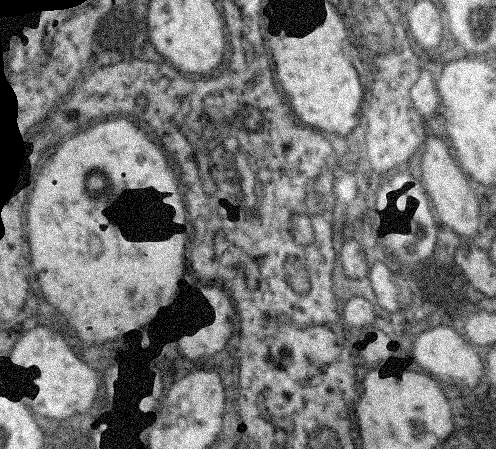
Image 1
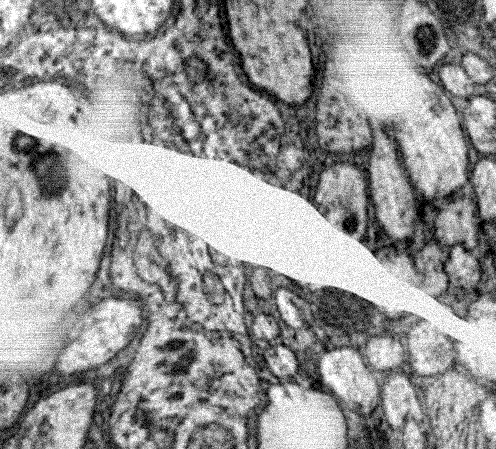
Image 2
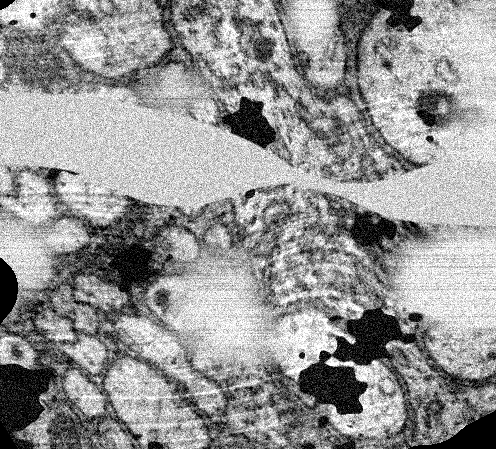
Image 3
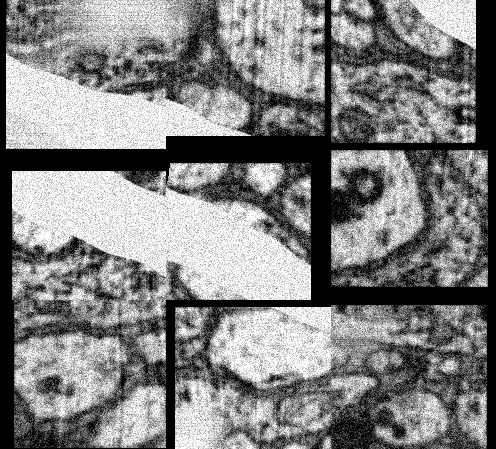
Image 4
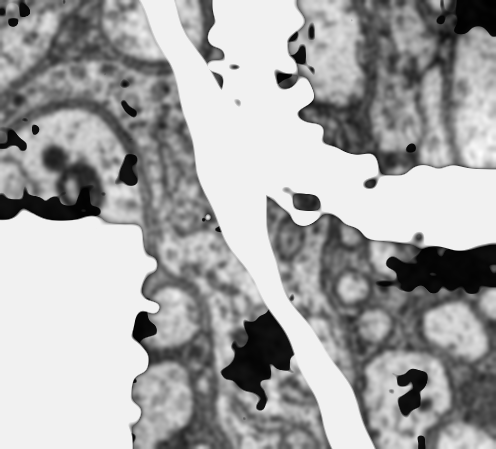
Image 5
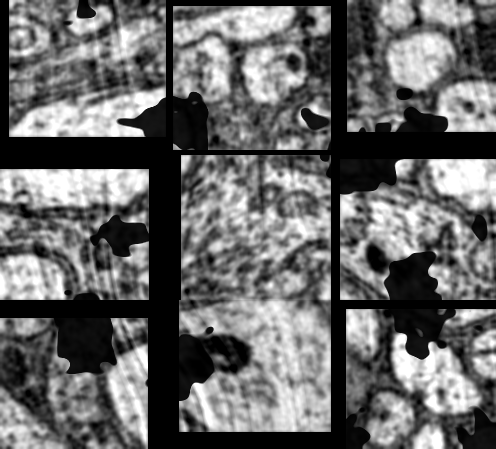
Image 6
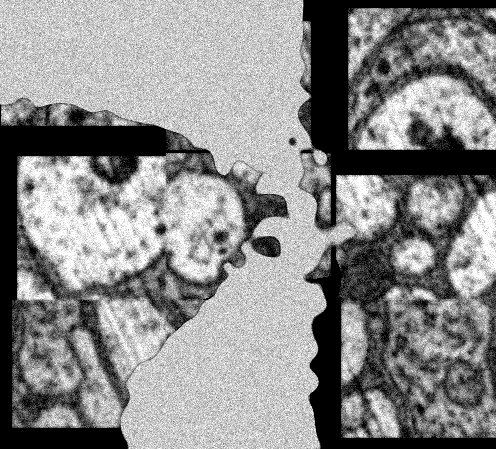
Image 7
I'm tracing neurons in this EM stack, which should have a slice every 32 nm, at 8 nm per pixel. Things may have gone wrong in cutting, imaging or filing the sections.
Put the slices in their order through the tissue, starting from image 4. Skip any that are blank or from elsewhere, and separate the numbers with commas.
4, 1, 2, 3, 6, 5, 7

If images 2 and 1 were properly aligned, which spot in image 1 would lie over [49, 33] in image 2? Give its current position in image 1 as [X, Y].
[112, 67]

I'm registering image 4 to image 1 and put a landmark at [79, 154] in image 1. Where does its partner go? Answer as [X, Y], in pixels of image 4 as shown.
[398, 177]

